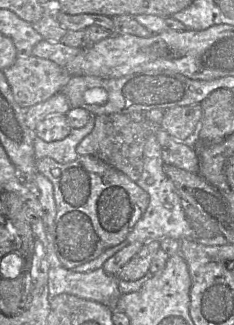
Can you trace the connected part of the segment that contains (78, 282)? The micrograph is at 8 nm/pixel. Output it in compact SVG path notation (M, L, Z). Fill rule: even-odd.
M63 267L50 268L49 302L57 295L69 294L114 308L121 296L118 282L116 276L107 274L103 268L82 273Z

